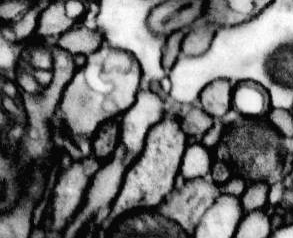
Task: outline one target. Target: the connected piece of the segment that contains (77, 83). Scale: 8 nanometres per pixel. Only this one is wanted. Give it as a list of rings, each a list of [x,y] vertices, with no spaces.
[[[134,61],[132,69],[116,83],[104,83],[102,79],[86,79],[86,65],[78,69],[70,85],[64,89],[64,97],[62,97],[62,113],[64,113],[64,123],[68,125],[70,137],[74,139],[78,135],[92,135],[100,123],[122,115],[134,103],[138,93],[138,83],[140,83],[138,61]]]

